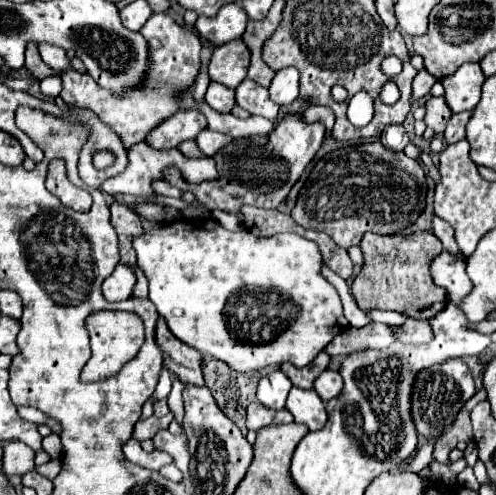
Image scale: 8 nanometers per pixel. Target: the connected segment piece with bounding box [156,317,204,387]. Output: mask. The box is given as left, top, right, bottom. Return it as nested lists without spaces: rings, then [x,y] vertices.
[[[162,317],[158,319],[156,327],[156,341],[164,353],[164,363],[168,365],[168,371],[176,375],[184,385],[204,385],[204,375],[202,375],[202,355],[178,343],[170,331],[166,331],[166,323],[162,323]]]

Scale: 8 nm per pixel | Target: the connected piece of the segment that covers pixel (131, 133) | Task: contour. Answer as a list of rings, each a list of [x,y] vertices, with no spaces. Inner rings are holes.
[[[154,13],[142,27],[142,35],[148,43],[148,69],[144,75],[144,81],[122,95],[112,95],[112,91],[100,87],[88,73],[78,73],[70,67],[70,59],[60,47],[54,45],[42,45],[40,55],[46,65],[50,65],[58,77],[62,79],[62,93],[60,97],[66,103],[76,103],[80,107],[90,107],[98,113],[102,121],[106,121],[112,131],[116,131],[122,141],[126,143],[126,149],[132,147],[138,141],[144,141],[146,135],[156,129],[162,121],[166,121],[170,115],[180,111],[180,97],[184,91],[188,91],[200,73],[202,61],[200,61],[200,37],[192,33],[190,29],[178,25],[170,15],[166,13]]]

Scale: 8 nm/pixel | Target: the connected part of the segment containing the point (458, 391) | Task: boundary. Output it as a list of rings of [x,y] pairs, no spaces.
[[[448,359],[440,365],[422,369],[412,385],[412,395],[410,395],[410,413],[418,435],[426,437],[428,441],[436,441],[438,437],[442,437],[442,433],[452,427],[458,411],[474,395],[474,391],[476,389],[470,369],[460,359]]]

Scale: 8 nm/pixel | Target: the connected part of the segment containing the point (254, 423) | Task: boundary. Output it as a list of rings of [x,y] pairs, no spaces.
[[[254,401],[248,405],[248,419],[246,419],[246,427],[252,429],[252,431],[258,431],[266,425],[274,425],[274,423],[290,423],[292,421],[292,415],[282,409],[282,411],[276,411],[276,409],[268,409],[264,407],[262,403]]]

